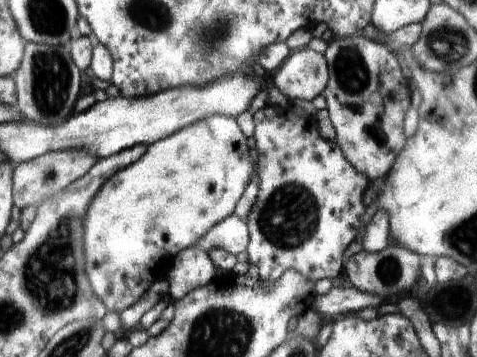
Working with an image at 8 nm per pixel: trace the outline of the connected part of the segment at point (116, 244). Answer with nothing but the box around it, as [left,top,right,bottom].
[85,116,251,314]

